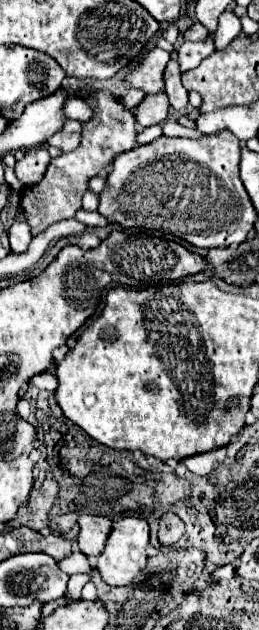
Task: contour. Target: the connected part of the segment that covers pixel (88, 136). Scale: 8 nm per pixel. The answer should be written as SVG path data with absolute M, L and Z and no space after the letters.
M96 93L86 101L92 105L94 117L82 127L80 147L52 159L44 179L38 185L30 185L26 187L26 191L20 193L18 203L20 215L16 217L30 225L32 237L46 231L50 225L62 219L74 217L74 213L82 207L82 195L88 191L88 181L94 175L98 175L108 163L112 163L120 153L136 147L136 129L134 129L136 119L132 115L132 109L126 109L108 93Z

